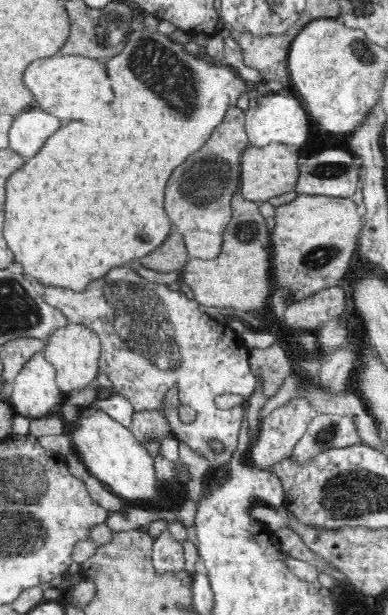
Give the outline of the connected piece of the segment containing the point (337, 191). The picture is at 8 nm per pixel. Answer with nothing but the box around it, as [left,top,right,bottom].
[294,148,361,198]

